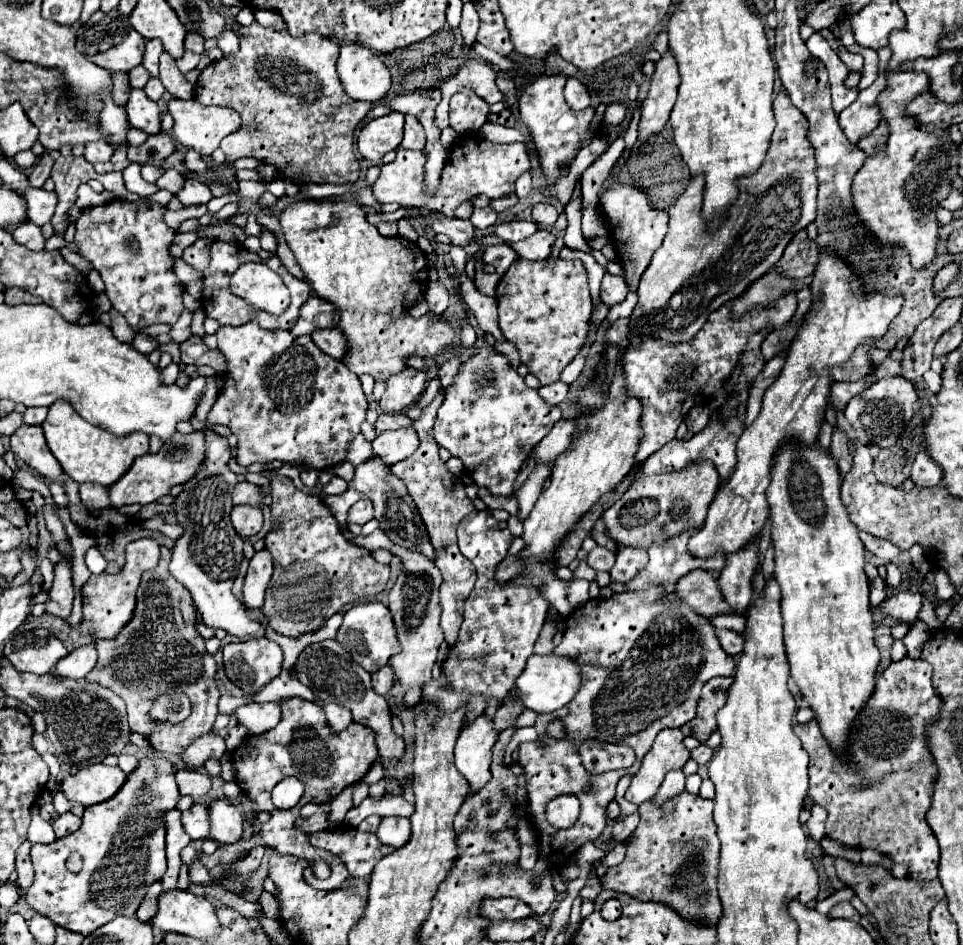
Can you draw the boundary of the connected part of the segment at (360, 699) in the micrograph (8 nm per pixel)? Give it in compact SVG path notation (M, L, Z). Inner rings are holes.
M324 640L318 644L306 646L296 660L294 674L302 684L312 688L312 692L318 696L318 700L336 702L338 706L350 708L354 722L372 728L376 732L376 744L378 744L380 758L396 758L396 760L402 758L404 740L394 736L394 732L392 732L392 722L390 722L392 714L390 714L388 702L384 700L384 696L380 696L372 690L370 674L360 664L356 664L352 660L352 656L336 640Z

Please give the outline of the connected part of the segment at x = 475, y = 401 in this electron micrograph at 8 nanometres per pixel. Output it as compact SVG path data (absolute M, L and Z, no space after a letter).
M484 348L462 364L458 378L446 390L434 438L464 462L478 488L486 488L492 496L512 496L524 460L558 420L560 408L548 406L534 388L528 388L500 352Z

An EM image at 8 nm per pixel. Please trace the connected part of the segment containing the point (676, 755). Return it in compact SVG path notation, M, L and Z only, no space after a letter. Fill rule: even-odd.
M670 728L662 730L656 736L650 752L646 752L646 756L642 758L642 766L632 776L632 784L626 790L628 802L642 804L650 800L660 788L666 772L678 770L688 762L690 752L684 748L682 740L684 734L680 730L670 730Z

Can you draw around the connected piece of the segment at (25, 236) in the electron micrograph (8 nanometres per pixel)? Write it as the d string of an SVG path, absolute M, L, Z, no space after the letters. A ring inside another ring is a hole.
M24 222L12 232L14 240L30 250L44 250L44 236L40 232L40 226L34 226L34 222Z

